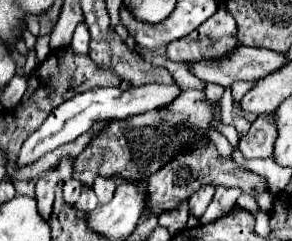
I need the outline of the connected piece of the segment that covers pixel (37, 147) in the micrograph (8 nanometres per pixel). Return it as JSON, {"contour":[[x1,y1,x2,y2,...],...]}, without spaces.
{"contour":[[144,85,144,87,130,87,126,91,118,89,118,87,94,87,86,93,74,95,72,99,64,101,62,105,58,105,48,117,46,121,40,125,38,131,34,131,22,145,20,155,16,159,16,169,18,167,26,167,34,161,38,161,42,155,74,141,76,137,80,137,82,133,86,133,88,129,92,129,94,123,106,121,106,119,126,119,138,113,146,113,158,107,168,105,170,101,174,101,180,95,180,87,178,85]]}

